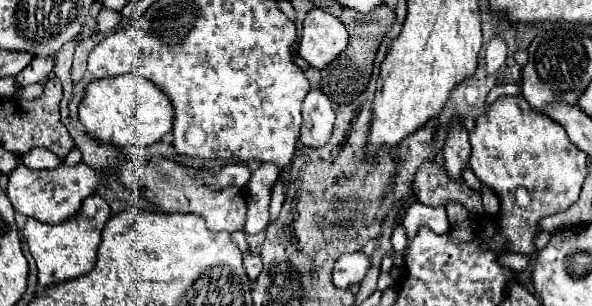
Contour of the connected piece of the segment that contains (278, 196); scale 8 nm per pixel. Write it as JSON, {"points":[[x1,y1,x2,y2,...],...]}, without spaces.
{"points":[[279,179,273,185,272,199,269,207,270,222,275,222,284,203,284,184]]}

